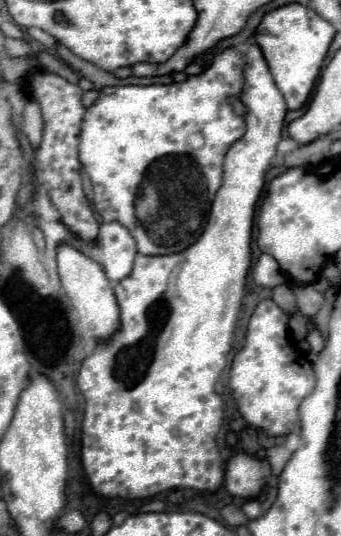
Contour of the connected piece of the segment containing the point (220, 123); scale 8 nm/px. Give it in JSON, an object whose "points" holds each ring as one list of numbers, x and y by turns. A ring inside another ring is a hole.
{"points":[[227,48,215,56,207,70,197,76,189,76,185,82,173,82,167,86,151,84,103,88,95,104,87,108,79,136,79,160,93,182,95,210,101,214,103,222,115,220,129,228,137,238,141,254,165,254,161,246,145,244,149,236,141,232,133,206,145,168,157,160,157,156,169,156,169,152,189,152,201,164,201,172,205,172,208,196,215,196,221,186,225,152,245,134,243,118,237,116,229,104,229,100,241,92,243,62,243,54,235,48]]}

